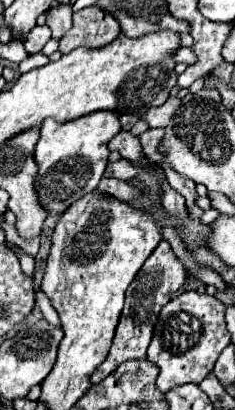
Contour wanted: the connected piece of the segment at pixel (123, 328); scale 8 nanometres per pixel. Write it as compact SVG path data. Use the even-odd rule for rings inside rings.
M161 241L157 245L157 249L149 255L149 259L143 263L141 271L137 273L137 277L133 279L131 287L127 289L125 295L125 307L115 331L115 339L111 345L111 351L107 355L107 359L97 367L97 371L91 375L91 383L101 383L109 373L113 373L123 361L131 361L131 359L145 359L147 355L147 347L153 335L153 325L163 309L163 305L167 305L175 293L185 285L187 281L187 271L183 267L183 263L177 259L177 255L173 253L169 241Z

